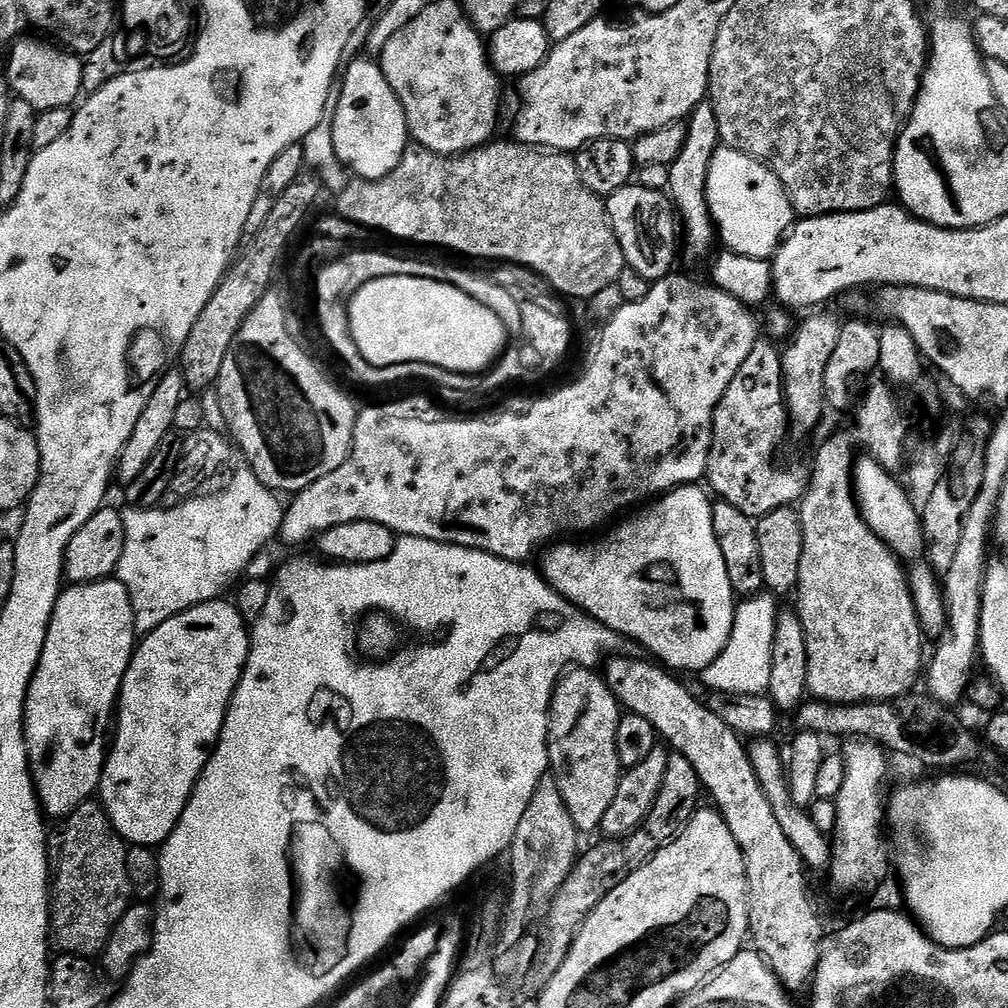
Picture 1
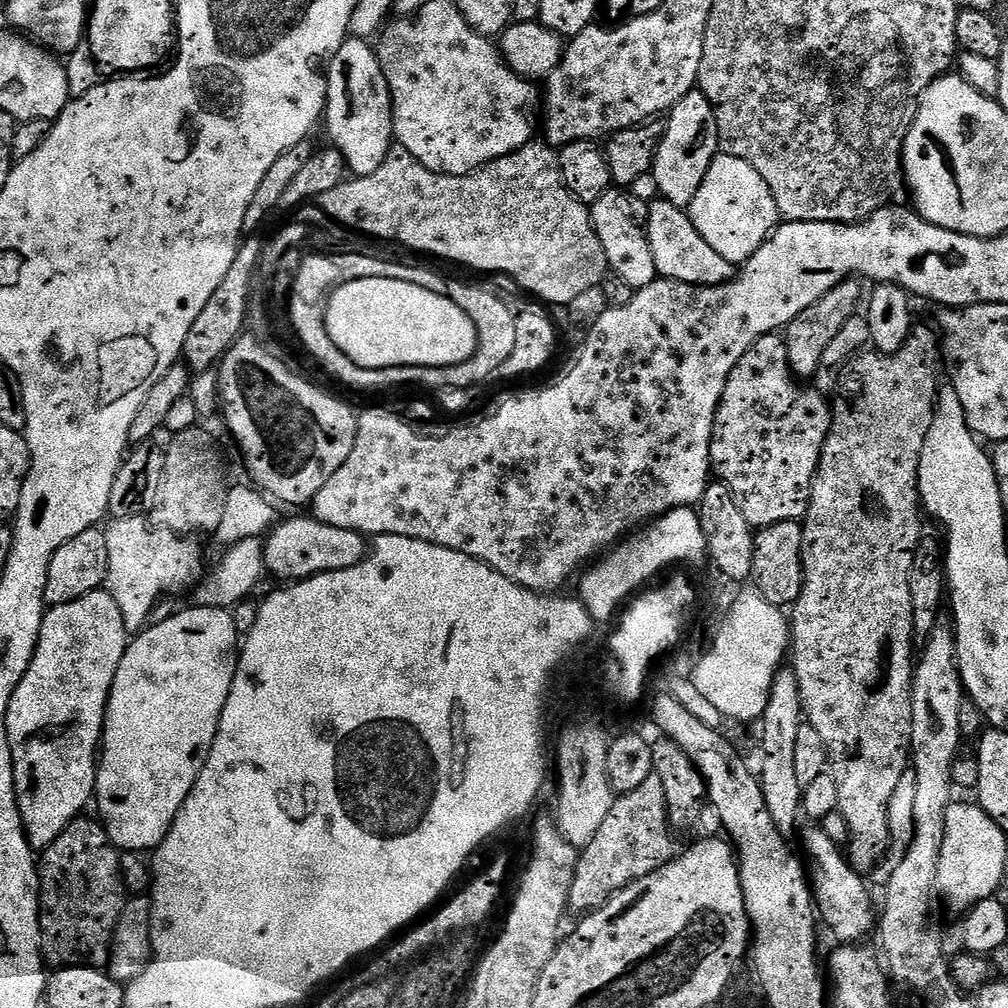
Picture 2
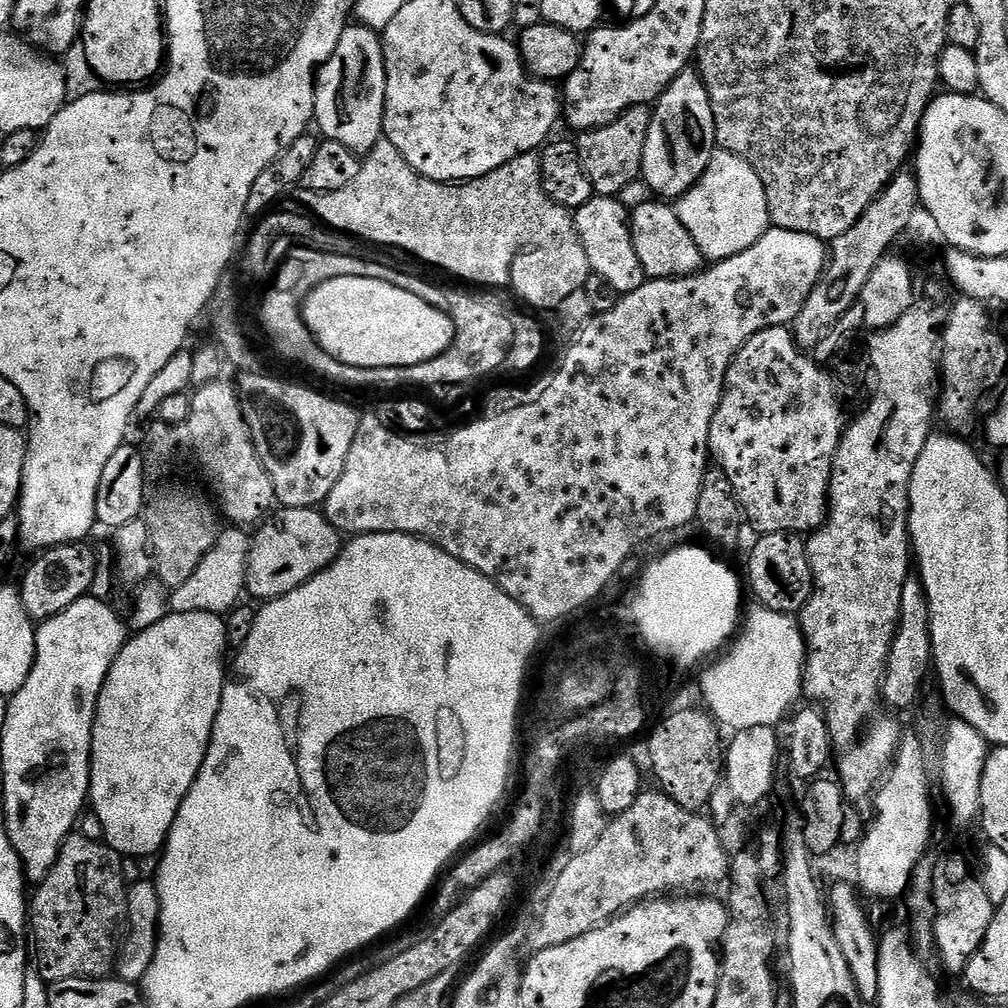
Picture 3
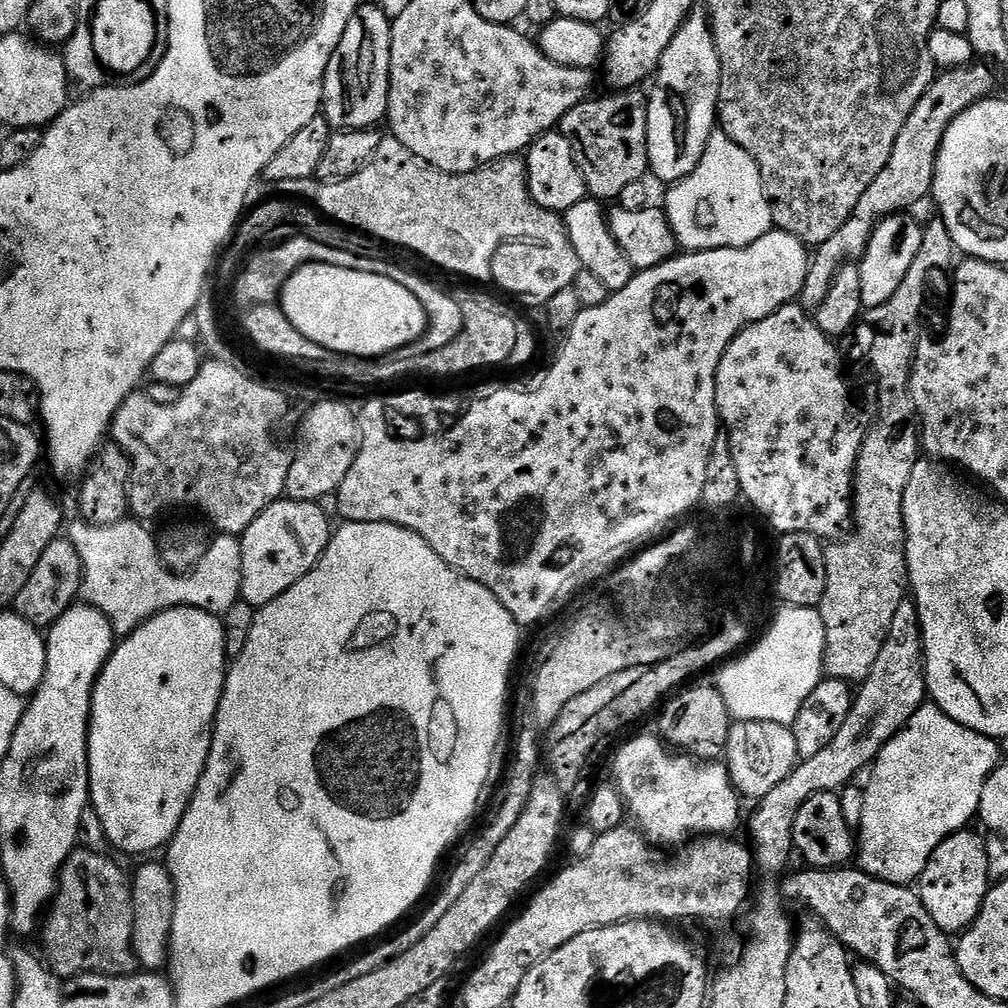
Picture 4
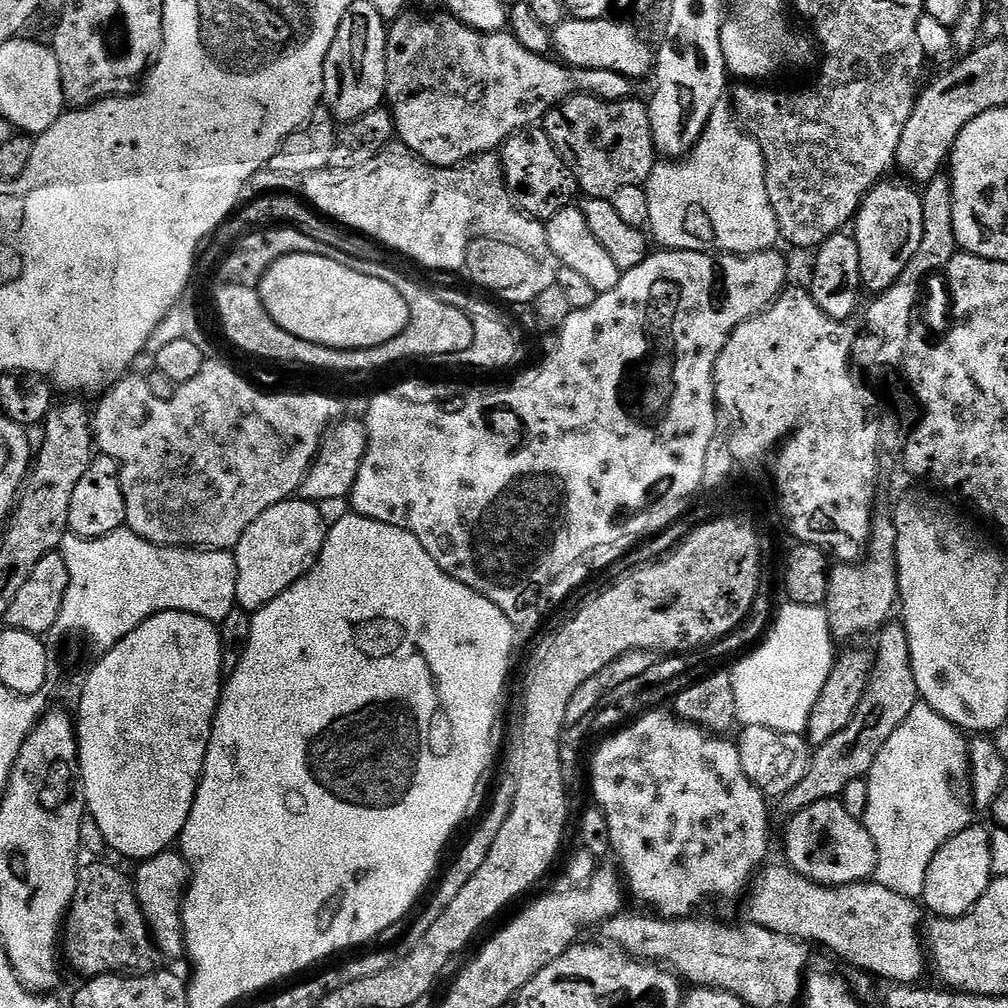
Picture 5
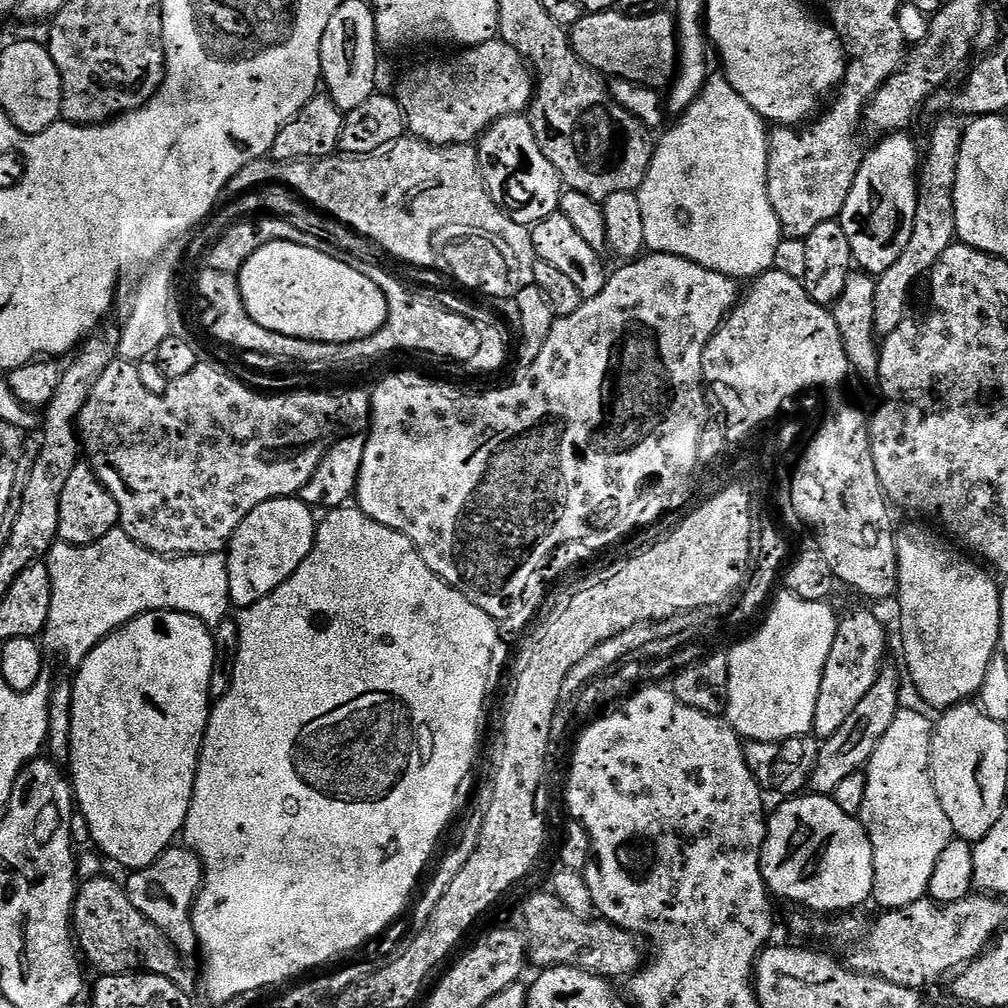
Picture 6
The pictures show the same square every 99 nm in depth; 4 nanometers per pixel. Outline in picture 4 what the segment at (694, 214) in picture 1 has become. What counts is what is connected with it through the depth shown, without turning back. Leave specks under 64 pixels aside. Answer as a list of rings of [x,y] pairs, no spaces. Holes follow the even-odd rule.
[[[694,10],[684,19],[684,24],[674,34],[670,46],[666,46],[666,54],[662,54],[660,67],[651,81],[652,92],[648,97],[648,167],[651,175],[657,176],[665,186],[677,184],[686,179],[702,162],[702,154],[706,154],[706,146],[712,133],[718,128],[716,107],[720,101],[720,63],[718,50],[714,46],[711,23],[703,11]]]

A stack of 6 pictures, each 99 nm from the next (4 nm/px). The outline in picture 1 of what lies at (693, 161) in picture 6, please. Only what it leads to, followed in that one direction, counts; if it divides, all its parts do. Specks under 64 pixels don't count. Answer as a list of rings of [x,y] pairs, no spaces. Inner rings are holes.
[[[717,147],[710,162],[710,170],[706,178],[706,202],[708,215],[711,216],[718,240],[725,244],[727,251],[733,256],[744,256],[747,260],[771,261],[776,255],[786,233],[789,231],[788,216],[790,205],[788,193],[780,184],[780,179],[758,160],[751,156],[743,156],[732,148]]]

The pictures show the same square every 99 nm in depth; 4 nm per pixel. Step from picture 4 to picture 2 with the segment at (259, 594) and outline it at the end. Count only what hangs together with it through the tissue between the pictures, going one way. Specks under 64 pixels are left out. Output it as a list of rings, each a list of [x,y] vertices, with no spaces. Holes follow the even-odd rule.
[[[308,514],[283,520],[267,533],[264,540],[264,567],[269,577],[277,576],[280,582],[308,580],[323,572],[346,570],[364,560],[366,540],[361,533],[323,524]]]

